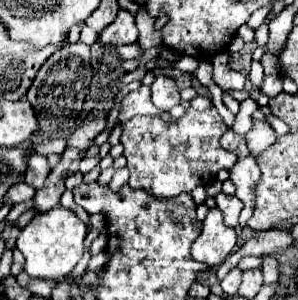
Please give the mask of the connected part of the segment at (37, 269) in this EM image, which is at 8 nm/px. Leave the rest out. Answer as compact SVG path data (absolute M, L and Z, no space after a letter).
M57 205L47 213L37 213L17 237L17 249L25 257L25 271L35 279L65 279L83 255L87 225L69 209Z

